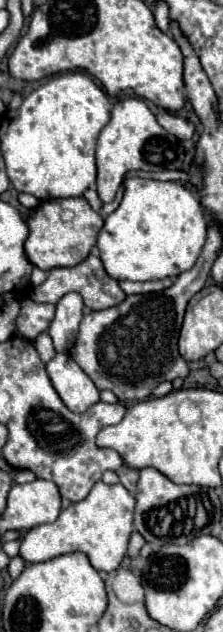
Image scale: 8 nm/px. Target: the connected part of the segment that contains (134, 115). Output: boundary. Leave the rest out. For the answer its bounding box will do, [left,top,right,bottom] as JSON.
[96,98,184,202]

